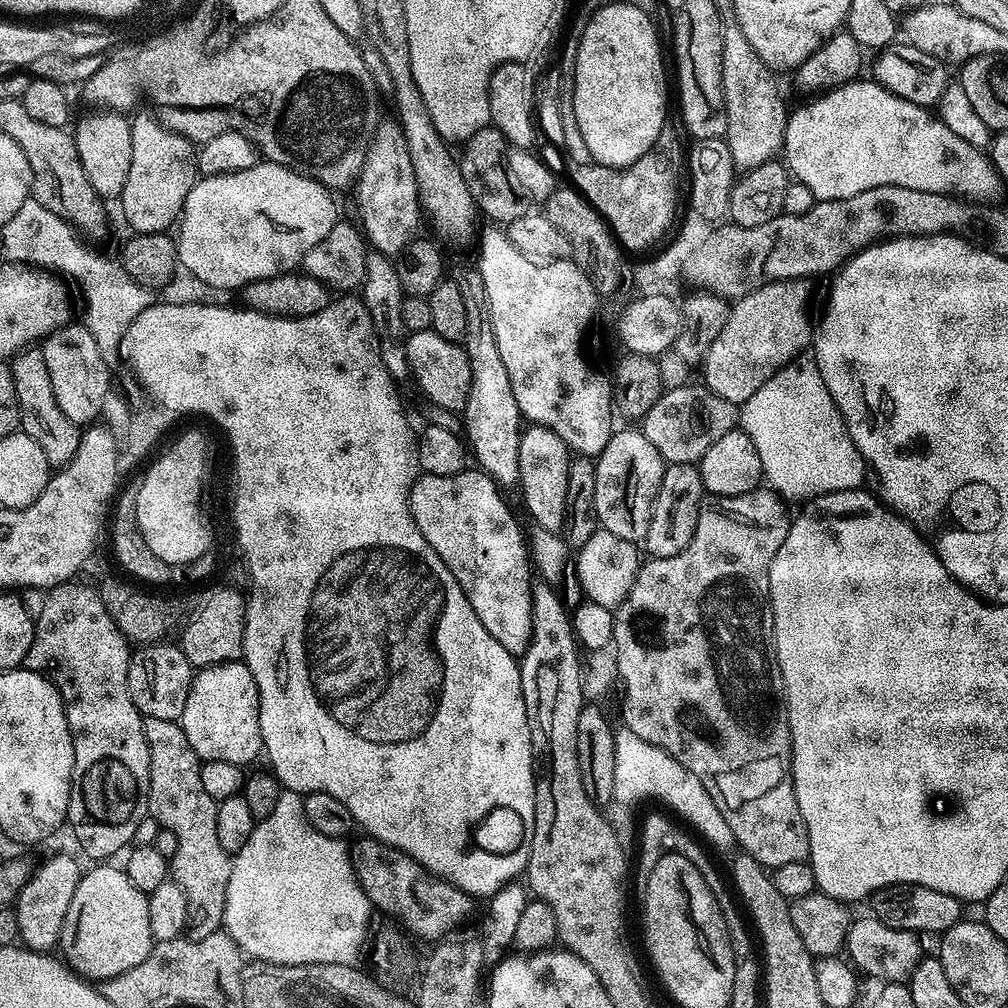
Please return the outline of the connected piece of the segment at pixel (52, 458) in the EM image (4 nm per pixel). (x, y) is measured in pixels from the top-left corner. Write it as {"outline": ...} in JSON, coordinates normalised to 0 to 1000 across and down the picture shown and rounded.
{"outline":[[[32,343],[11,354],[10,364],[14,375],[14,391],[18,391],[20,404],[19,428],[25,429],[38,442],[42,442],[42,450],[46,450],[49,465],[60,466],[75,452],[81,432],[80,422],[75,421],[65,411],[62,411],[62,403],[58,403],[58,395],[54,395],[54,383],[50,383],[50,371],[46,367],[46,355],[39,344]]]}

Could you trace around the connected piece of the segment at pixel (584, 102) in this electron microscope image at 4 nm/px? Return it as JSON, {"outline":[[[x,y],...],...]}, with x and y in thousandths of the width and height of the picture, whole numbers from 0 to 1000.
{"outline":[[[605,2],[597,6],[581,22],[581,30],[577,30],[577,38],[573,42],[573,54],[571,55],[571,68],[569,69],[569,117],[573,117],[573,129],[577,129],[577,141],[579,150],[587,154],[588,160],[600,163],[606,167],[620,168],[631,158],[637,157],[645,145],[653,137],[654,130],[664,118],[663,115],[663,79],[659,76],[659,56],[655,53],[655,36],[651,33],[651,24],[648,17],[642,12],[633,10],[633,6],[625,6],[622,2]]]}

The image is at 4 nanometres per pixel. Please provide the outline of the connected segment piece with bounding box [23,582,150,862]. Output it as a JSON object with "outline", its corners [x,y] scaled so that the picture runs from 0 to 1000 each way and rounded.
{"outline":[[[68,577],[66,579],[57,579],[55,583],[47,588],[48,591],[44,595],[44,600],[37,606],[34,611],[36,624],[34,625],[34,633],[30,637],[30,645],[26,649],[23,662],[29,663],[31,667],[39,667],[41,671],[48,672],[53,681],[58,685],[58,688],[63,697],[63,707],[67,713],[67,723],[71,725],[71,739],[73,740],[73,760],[71,761],[71,783],[69,784],[69,796],[67,797],[66,820],[71,820],[71,829],[79,836],[79,841],[85,848],[91,852],[91,855],[103,855],[114,845],[122,846],[124,842],[131,837],[131,832],[135,825],[140,824],[142,813],[147,810],[147,781],[149,780],[149,744],[145,736],[145,728],[143,727],[143,711],[139,705],[133,700],[133,696],[129,692],[129,685],[127,684],[127,657],[129,654],[129,639],[119,623],[113,617],[113,613],[109,613],[109,609],[105,609],[105,601],[101,601],[99,596],[99,588],[94,582],[82,583],[76,577]]]}

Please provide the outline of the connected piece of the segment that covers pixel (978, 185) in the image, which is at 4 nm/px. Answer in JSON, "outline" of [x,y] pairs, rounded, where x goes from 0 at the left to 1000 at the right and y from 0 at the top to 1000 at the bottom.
{"outline":[[[850,77],[844,79],[842,83],[837,83],[834,87],[826,87],[811,94],[807,103],[802,103],[799,107],[794,107],[791,111],[787,110],[782,116],[780,133],[778,134],[778,146],[776,148],[777,158],[780,160],[780,166],[789,178],[795,179],[800,185],[804,185],[804,192],[810,194],[811,199],[830,198],[831,196],[847,196],[847,192],[855,192],[855,188],[863,188],[867,185],[899,185],[903,188],[919,188],[927,192],[938,192],[939,194],[951,194],[957,198],[965,200],[984,200],[987,194],[991,192],[994,180],[992,172],[984,164],[983,158],[971,151],[969,144],[962,139],[950,137],[942,125],[938,125],[928,114],[925,115],[920,106],[908,103],[902,99],[896,99],[888,95],[886,91],[880,91],[875,84],[869,82],[868,78]]]}

